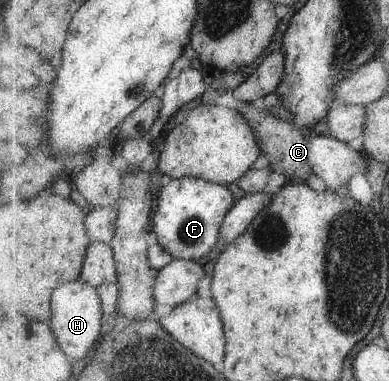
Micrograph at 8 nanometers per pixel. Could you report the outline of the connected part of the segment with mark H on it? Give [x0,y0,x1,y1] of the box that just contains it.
[49,278,103,361]

